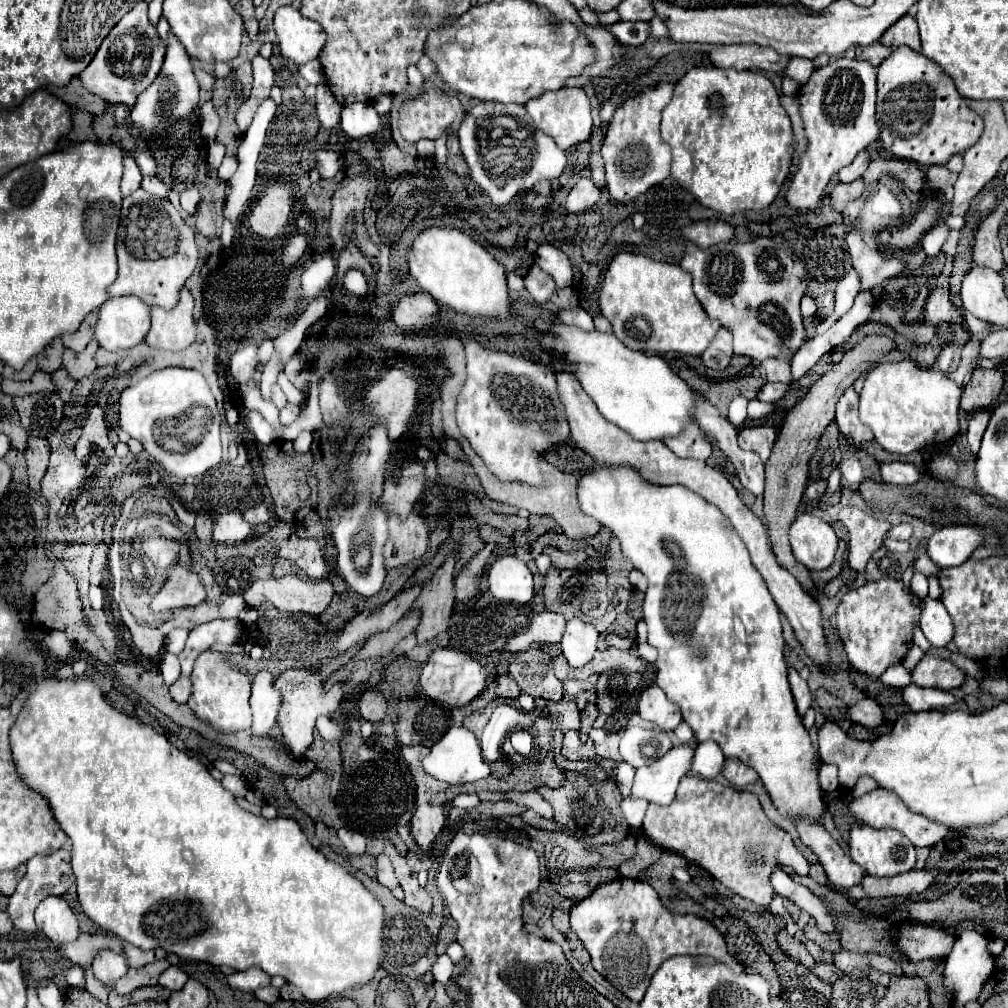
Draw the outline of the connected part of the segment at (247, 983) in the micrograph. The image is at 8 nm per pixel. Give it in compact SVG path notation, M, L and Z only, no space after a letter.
M258 966L250 968L250 970L244 970L244 972L232 972L228 976L228 984L232 988L238 988L238 990L248 990L248 992L254 992L258 988L264 988L264 986L270 986L270 976L260 970Z

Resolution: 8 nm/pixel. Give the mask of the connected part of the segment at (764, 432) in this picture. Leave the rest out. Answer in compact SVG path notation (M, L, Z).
M772 424L752 426L738 434L738 446L742 450L756 452L762 458L762 462L768 462L776 436L778 436L778 426L772 426Z

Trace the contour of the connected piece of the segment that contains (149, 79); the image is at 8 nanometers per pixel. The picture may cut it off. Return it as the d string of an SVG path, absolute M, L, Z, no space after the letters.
M146 2L136 4L136 8L132 8L110 30L110 36L102 42L94 60L80 74L82 84L90 92L94 92L98 96L104 96L104 100L108 100L110 104L124 104L124 106L132 108L136 104L138 94L144 92L156 80L156 76L160 74L166 48L164 48L156 28L150 24L146 12L148 12Z

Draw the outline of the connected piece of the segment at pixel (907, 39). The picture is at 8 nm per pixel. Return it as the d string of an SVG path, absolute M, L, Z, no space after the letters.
M904 16L900 18L896 24L892 24L892 28L888 28L884 32L884 36L880 38L880 42L884 46L890 48L898 48L898 46L910 46L912 50L920 50L920 38L918 38L918 24L912 16Z

